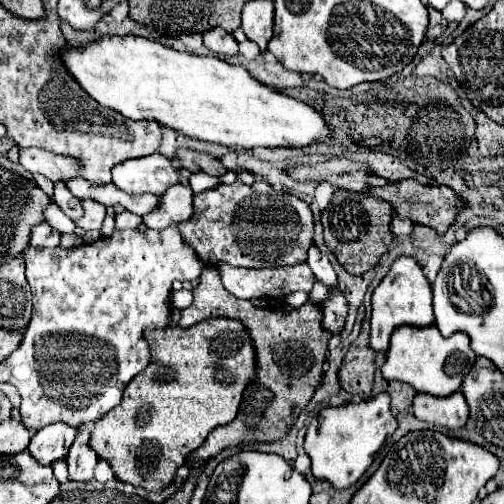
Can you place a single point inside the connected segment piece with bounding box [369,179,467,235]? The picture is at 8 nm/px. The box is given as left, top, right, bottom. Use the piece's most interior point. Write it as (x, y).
(437, 207)

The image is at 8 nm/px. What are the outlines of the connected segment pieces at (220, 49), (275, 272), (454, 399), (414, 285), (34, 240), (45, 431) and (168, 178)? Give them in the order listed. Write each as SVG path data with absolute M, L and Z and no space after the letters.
M213 27L213 29L205 31L203 33L203 43L205 43L205 47L209 47L217 55L229 55L231 57L231 55L239 53L235 37L221 27Z
M225 263L217 267L225 289L239 299L273 299L285 297L293 291L303 291L309 295L315 283L315 275L307 263L273 269L237 269Z
M461 391L451 395L451 399L431 399L431 395L417 393L413 399L413 415L429 425L451 431L461 429L469 419L467 403Z
M399 257L389 273L383 277L373 293L373 315L371 315L371 339L369 347L373 351L387 351L391 333L401 325L429 327L433 325L433 305L431 305L431 285L423 275L419 263L413 257Z
M39 223L35 227L35 231L31 233L31 239L29 239L29 245L31 247L57 247L59 245L59 233L53 231L47 223Z
M67 423L47 425L33 435L29 451L31 455L35 455L35 459L39 459L39 463L51 465L69 453L69 447L73 445L75 437L77 429L69 427Z
M161 153L123 161L113 169L113 183L129 195L163 195L171 185L179 183L179 177L173 161Z

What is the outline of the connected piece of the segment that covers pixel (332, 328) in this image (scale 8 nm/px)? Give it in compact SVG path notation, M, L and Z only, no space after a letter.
M338 288L329 289L329 298L321 305L323 311L323 327L333 333L339 335L343 331L345 325L345 317L347 317L347 299L343 297L343 293Z

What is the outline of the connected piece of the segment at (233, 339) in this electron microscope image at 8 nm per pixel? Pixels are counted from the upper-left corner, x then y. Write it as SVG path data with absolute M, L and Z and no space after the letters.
M227 317L207 319L187 329L167 327L145 331L145 339L151 347L151 359L155 361L151 361L147 369L125 387L123 401L103 419L95 421L89 443L91 449L111 465L119 481L147 491L163 491L173 481L175 471L185 465L187 457L203 445L209 431L235 419L243 391L255 379L257 359L249 331L241 321Z

